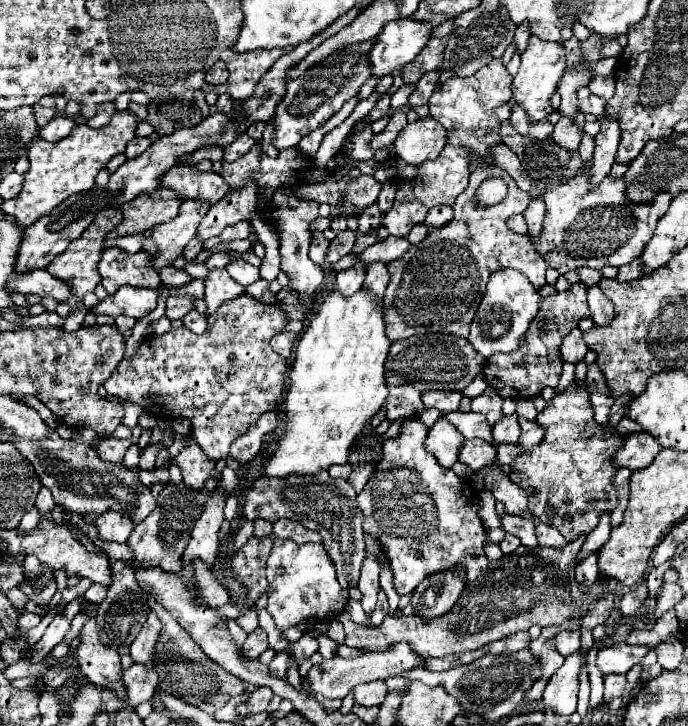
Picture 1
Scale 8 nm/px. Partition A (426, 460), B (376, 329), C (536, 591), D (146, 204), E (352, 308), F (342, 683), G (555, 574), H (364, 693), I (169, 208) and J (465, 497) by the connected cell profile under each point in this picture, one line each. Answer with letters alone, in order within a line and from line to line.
A J
B E
C G
D I
F
H

